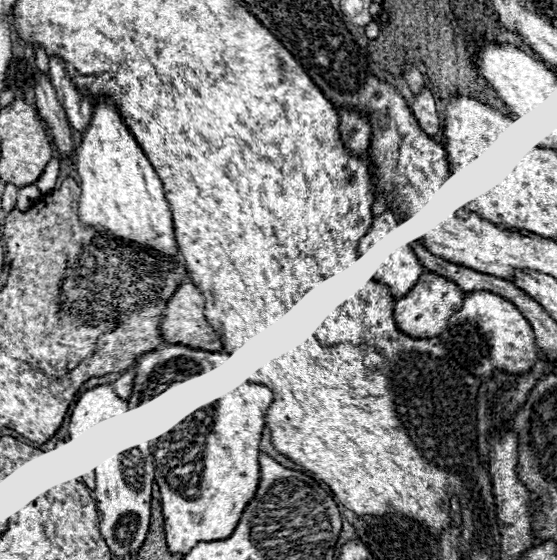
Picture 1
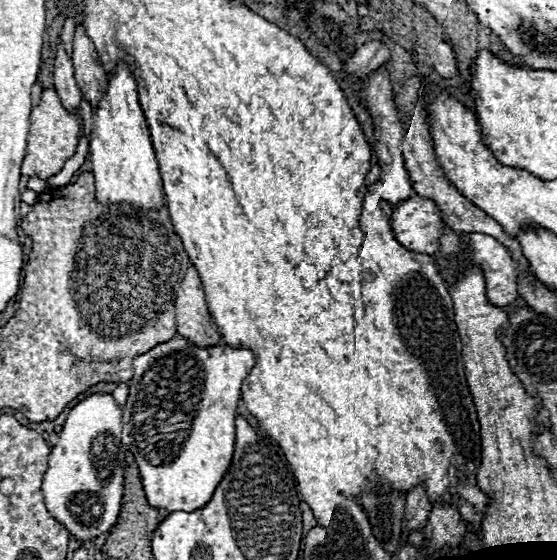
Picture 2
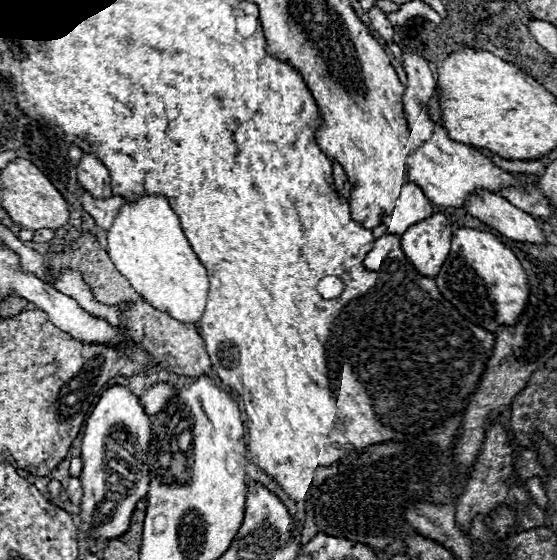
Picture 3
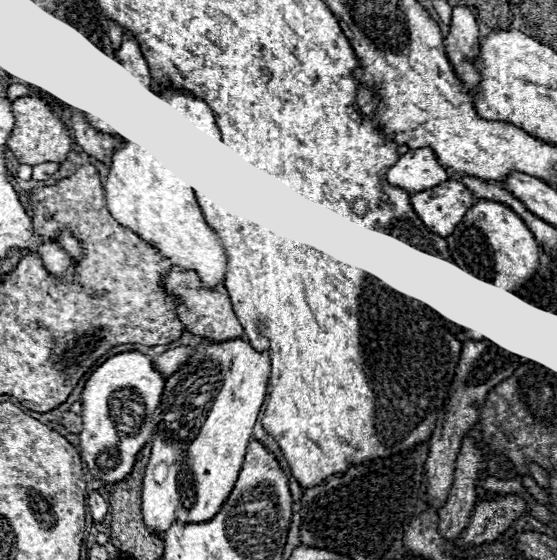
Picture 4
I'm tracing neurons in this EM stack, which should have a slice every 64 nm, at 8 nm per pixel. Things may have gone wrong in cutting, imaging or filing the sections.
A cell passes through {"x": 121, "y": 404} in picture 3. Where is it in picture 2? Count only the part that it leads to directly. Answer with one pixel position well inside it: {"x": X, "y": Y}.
{"x": 84, "y": 473}

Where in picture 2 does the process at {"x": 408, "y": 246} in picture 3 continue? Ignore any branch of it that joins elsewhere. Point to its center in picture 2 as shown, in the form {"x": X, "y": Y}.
{"x": 416, "y": 224}

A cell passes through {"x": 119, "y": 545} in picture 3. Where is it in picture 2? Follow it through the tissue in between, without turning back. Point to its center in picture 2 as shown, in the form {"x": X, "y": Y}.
{"x": 129, "y": 545}

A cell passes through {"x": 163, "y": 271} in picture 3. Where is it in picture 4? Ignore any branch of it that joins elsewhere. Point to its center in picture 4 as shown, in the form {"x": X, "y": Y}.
{"x": 150, "y": 197}

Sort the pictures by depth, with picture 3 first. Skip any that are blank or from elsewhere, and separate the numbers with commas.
3, 4, 1, 2

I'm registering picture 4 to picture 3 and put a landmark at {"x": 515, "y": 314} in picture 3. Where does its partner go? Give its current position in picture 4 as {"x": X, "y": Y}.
{"x": 507, "y": 283}

